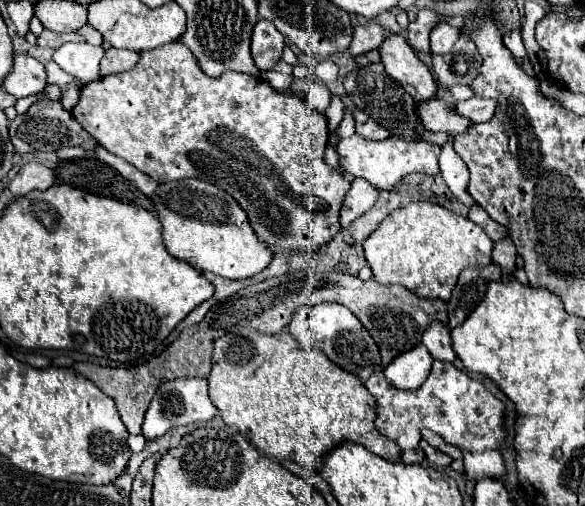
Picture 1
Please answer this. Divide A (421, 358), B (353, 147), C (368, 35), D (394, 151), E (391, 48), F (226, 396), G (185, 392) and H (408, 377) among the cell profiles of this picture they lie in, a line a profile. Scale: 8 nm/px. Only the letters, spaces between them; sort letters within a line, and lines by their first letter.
A H
B D
C
E
F
G

